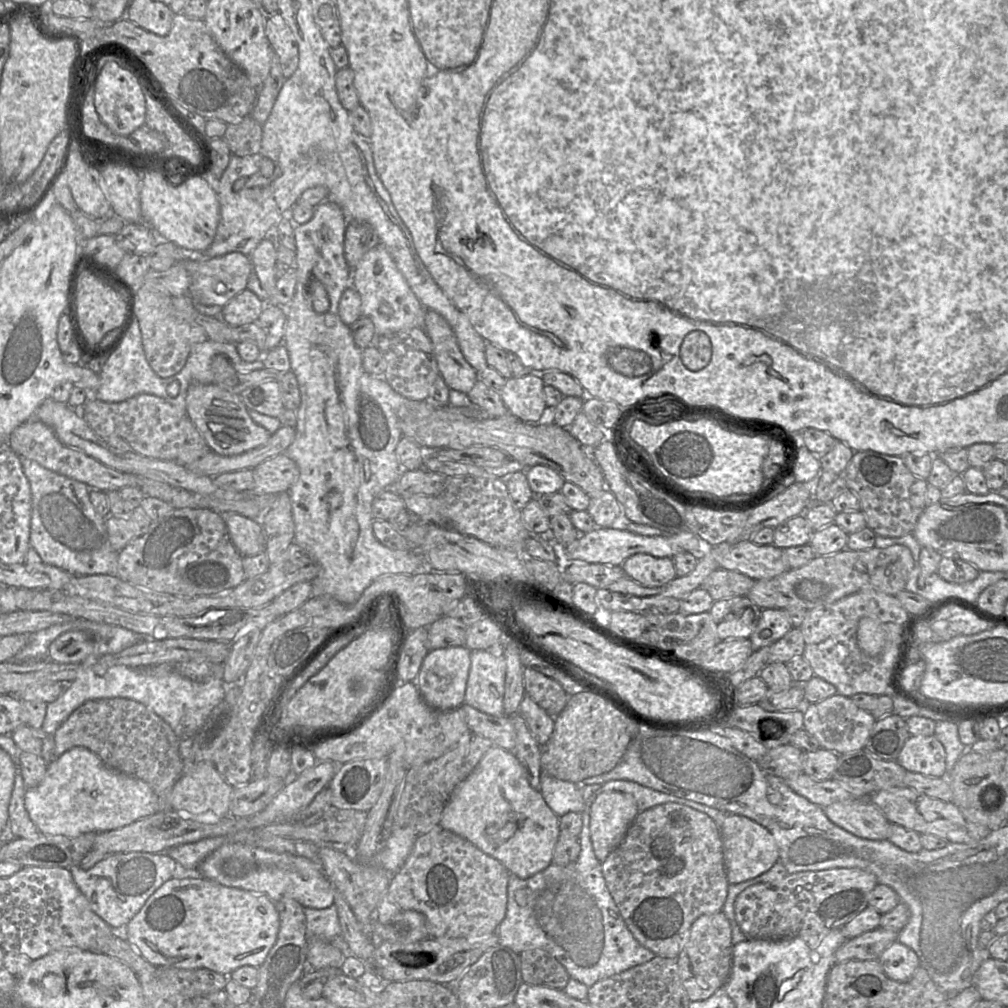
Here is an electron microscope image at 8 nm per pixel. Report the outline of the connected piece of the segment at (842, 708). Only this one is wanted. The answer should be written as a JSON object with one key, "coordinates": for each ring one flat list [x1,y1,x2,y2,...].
{"coordinates":[[835,694,823,701,803,707,803,729,816,738,820,747,837,755,865,748,876,719,857,706,851,698]]}

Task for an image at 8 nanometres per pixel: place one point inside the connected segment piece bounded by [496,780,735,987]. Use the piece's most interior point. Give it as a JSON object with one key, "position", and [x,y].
{"position":[568,911]}

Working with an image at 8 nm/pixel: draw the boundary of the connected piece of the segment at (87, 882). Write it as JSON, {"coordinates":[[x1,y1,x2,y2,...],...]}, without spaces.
{"coordinates":[[118,853,107,855,92,868,69,869,78,889,92,910,113,929,126,927,147,899,166,881,174,877,179,864,166,854]]}

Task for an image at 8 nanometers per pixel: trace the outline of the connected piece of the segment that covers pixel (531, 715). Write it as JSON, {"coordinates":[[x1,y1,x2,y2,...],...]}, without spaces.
{"coordinates":[[524,696,518,714,525,720,530,732,540,745,544,745,550,739,554,731,555,717,549,716,529,696]]}

